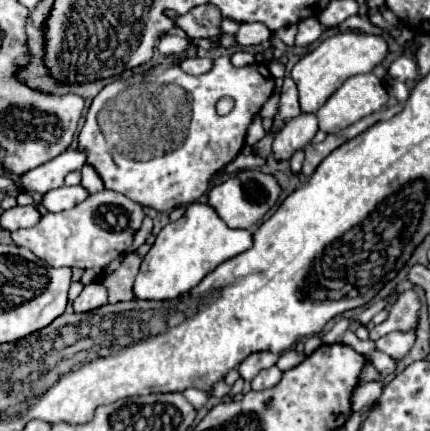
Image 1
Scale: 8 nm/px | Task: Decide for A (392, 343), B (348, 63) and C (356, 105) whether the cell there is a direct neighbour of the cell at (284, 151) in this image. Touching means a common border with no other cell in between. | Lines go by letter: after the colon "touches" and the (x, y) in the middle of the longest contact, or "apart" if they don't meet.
A: apart
B: touches (309, 112)
C: touches (318, 120)

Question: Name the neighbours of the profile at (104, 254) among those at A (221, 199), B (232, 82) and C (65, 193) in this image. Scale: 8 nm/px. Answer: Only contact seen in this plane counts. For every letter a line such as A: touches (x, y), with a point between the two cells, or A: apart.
A: apart
B: touches (125, 195)
C: touches (70, 207)

